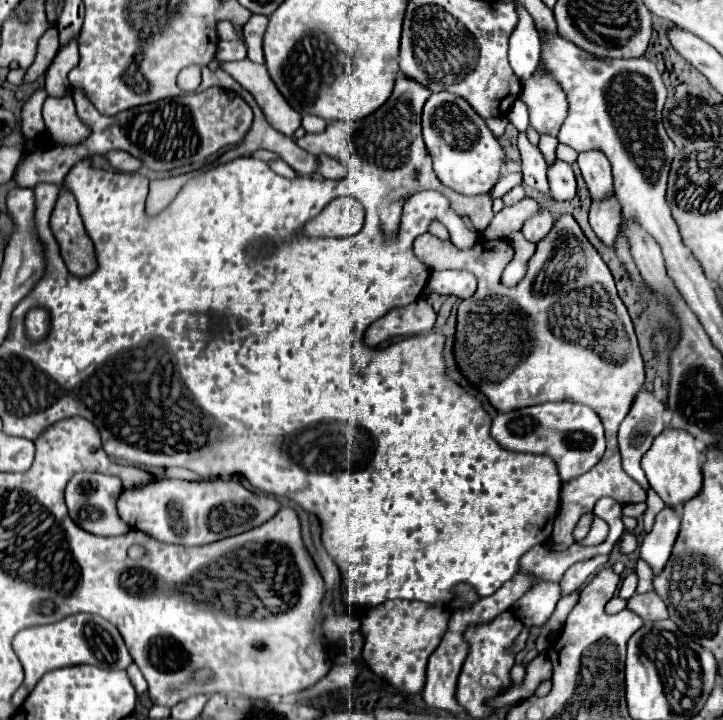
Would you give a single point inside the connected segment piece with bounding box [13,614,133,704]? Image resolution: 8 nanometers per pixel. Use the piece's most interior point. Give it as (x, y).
(82, 638)

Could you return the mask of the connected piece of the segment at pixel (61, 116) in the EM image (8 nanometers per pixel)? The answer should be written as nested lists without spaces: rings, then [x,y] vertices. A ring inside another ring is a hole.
[[[71,96],[65,98],[47,98],[43,104],[43,120],[47,142],[51,146],[77,146],[79,142],[87,140],[91,128],[77,116],[75,104]]]

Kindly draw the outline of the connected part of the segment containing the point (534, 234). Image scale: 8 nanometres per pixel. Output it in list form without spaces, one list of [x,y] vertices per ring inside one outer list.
[[[541,210],[537,216],[533,216],[531,220],[527,220],[527,224],[523,226],[521,232],[523,232],[523,236],[525,236],[529,242],[537,244],[537,242],[541,242],[541,240],[549,234],[551,226],[553,226],[551,214],[549,214],[547,210]]]

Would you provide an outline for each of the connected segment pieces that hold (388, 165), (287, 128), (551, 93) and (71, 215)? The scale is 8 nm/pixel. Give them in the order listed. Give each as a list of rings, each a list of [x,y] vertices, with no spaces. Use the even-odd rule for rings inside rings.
[[[399,76],[391,98],[387,100],[387,104],[383,104],[383,108],[379,108],[379,112],[359,122],[341,122],[341,120],[331,122],[319,134],[305,134],[303,138],[297,140],[297,144],[313,156],[327,154],[343,162],[348,170],[347,176],[359,176],[359,178],[379,176],[389,186],[389,192],[387,192],[389,202],[405,200],[421,190],[437,190],[449,198],[455,214],[467,216],[471,224],[475,226],[475,230],[483,232],[495,216],[493,198],[489,194],[487,196],[463,196],[463,194],[451,192],[447,186],[439,184],[431,168],[431,156],[421,136],[421,110],[429,96],[431,92],[427,92],[427,88],[423,88],[421,84],[415,84],[413,80]]]
[[[245,58],[239,62],[227,62],[221,68],[229,72],[245,90],[249,90],[255,96],[267,122],[275,130],[293,136],[293,132],[301,126],[301,114],[295,112],[281,96],[265,64],[255,64],[249,58]]]
[[[543,66],[523,82],[519,98],[529,108],[531,126],[535,126],[539,134],[551,132],[557,136],[561,124],[567,118],[569,104],[561,84],[553,76],[547,76],[547,70]]]
[[[59,192],[51,214],[51,230],[59,242],[61,256],[67,268],[77,276],[87,276],[95,270],[93,246],[85,234],[81,216],[77,212],[77,202],[71,192]]]

